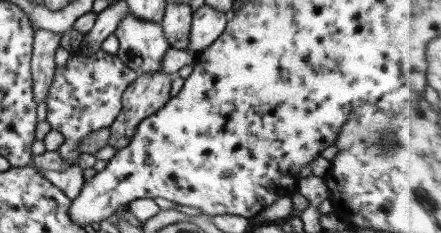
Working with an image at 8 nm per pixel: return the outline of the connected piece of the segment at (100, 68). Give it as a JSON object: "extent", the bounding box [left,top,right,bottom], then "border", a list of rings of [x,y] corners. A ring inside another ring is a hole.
{"extent":[45,49,137,164],"border":[[[103,49],[88,57],[71,55],[65,66],[57,66],[53,83],[45,100],[48,106],[46,121],[54,131],[59,131],[64,136],[64,143],[57,151],[60,152],[61,158],[66,163],[73,164],[78,159],[81,154],[78,146],[82,138],[89,136],[93,130],[99,131],[102,128],[109,128],[113,124],[123,106],[122,94],[128,85],[136,80],[136,76],[137,73],[131,72],[116,54],[105,52]]]}

